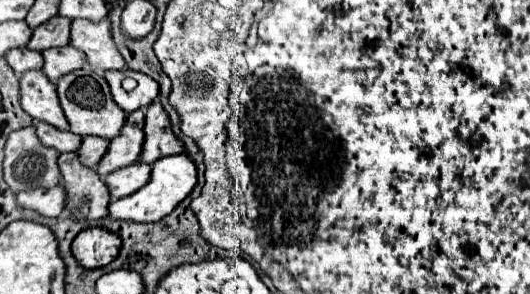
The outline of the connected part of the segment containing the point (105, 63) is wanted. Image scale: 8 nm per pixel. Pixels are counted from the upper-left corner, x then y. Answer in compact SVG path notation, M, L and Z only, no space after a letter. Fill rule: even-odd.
M87 19L73 21L69 43L85 55L85 63L93 71L111 71L125 67L123 57L119 55L111 39L109 19L101 19L99 23L89 23Z

